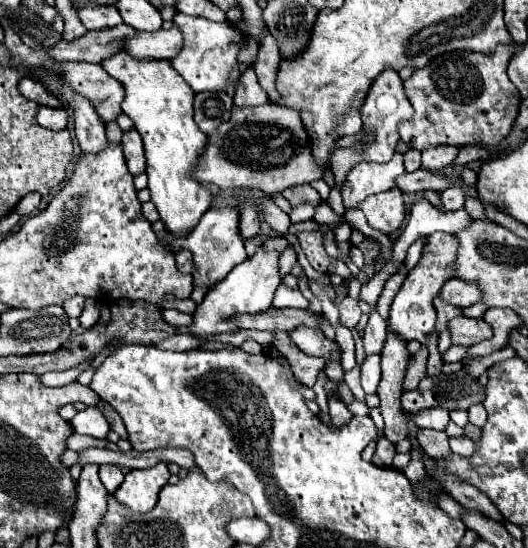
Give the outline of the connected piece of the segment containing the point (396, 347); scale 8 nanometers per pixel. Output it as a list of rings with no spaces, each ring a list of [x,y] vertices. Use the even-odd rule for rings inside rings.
[[[387,323],[387,339],[381,349],[381,381],[377,387],[377,397],[381,401],[379,409],[385,421],[385,437],[395,445],[405,439],[405,415],[401,409],[401,393],[403,393],[403,377],[409,363],[407,343],[397,337],[397,333],[389,333]]]

